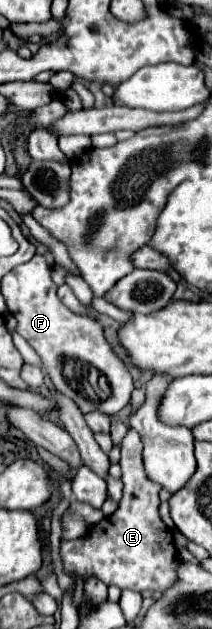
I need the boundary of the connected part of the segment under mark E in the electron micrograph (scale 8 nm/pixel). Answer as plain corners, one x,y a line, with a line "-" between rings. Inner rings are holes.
130,427
122,439
122,481
124,493
118,509
108,517
108,523
96,523
84,537
60,543
60,559
66,575
78,575
82,581
96,577
108,587
130,589
136,593
158,591
164,593
172,587
178,567
178,551
174,537
158,515
158,493
160,485
152,483
144,475
142,465
142,441
140,435

